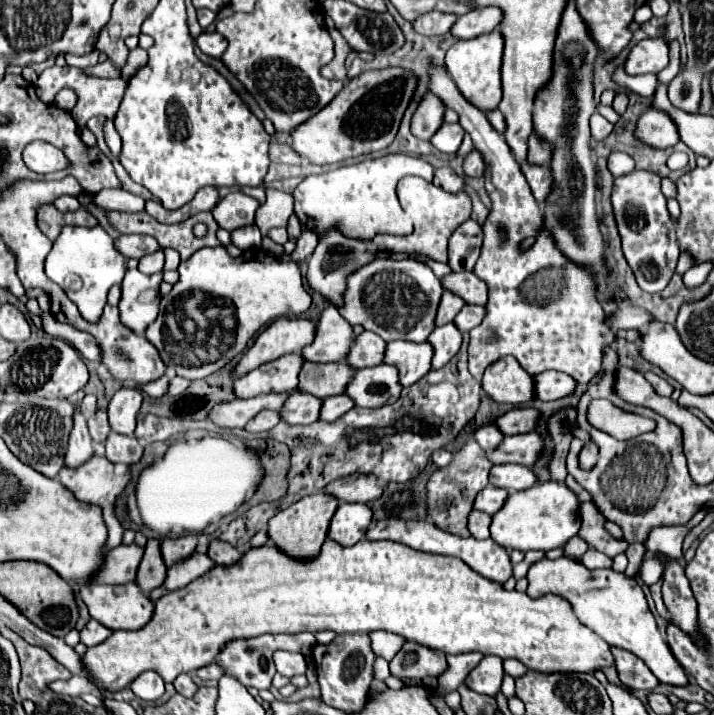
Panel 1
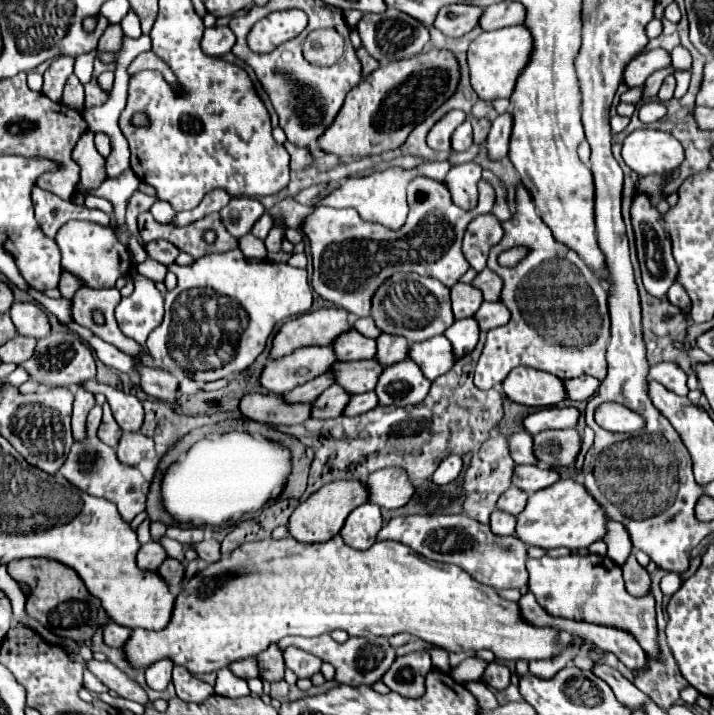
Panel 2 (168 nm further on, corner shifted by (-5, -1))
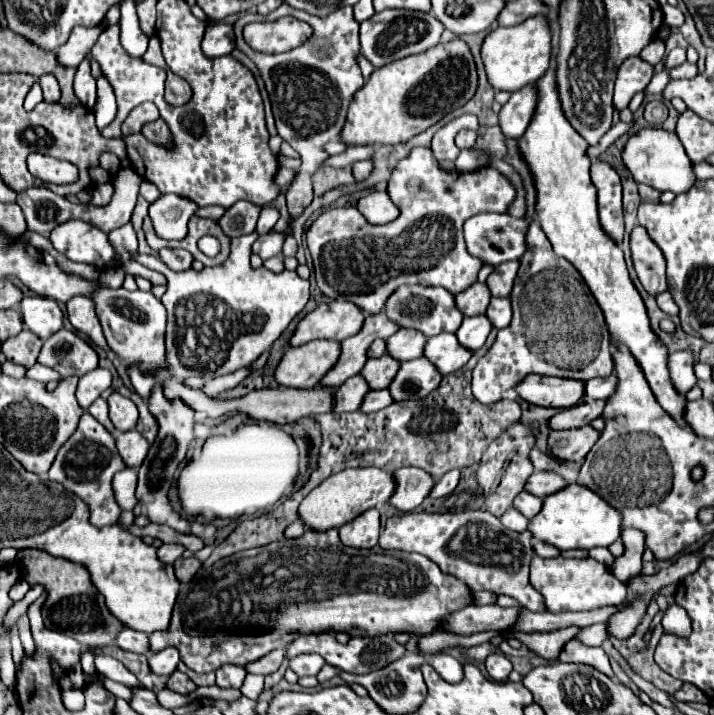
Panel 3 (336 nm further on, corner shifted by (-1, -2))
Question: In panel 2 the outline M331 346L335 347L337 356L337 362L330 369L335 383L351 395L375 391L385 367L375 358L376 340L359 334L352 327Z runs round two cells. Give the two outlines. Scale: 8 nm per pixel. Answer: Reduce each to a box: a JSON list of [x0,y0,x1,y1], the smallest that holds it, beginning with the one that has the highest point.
[[331,327,377,362],[330,358,385,395]]

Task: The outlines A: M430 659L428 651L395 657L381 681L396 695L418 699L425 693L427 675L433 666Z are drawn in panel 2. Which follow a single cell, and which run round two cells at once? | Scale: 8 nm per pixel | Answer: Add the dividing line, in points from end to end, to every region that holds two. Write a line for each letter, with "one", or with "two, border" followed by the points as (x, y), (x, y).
A: one

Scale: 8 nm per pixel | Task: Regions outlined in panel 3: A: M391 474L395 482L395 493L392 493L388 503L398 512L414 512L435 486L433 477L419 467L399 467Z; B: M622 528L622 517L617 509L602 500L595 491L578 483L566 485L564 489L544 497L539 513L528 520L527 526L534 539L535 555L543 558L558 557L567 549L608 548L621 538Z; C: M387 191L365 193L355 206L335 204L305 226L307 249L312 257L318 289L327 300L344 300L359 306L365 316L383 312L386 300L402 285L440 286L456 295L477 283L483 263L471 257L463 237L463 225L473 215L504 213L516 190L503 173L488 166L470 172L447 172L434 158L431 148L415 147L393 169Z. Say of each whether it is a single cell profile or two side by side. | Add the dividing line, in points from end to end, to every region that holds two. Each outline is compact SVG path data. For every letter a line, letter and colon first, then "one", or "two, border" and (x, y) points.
A: one
B: two, border (534, 541), (538, 539), (553, 544), (561, 551)
C: two, border (387, 191), (389, 198), (399, 209), (399, 215), (387, 222), (373, 224), (355, 206)

